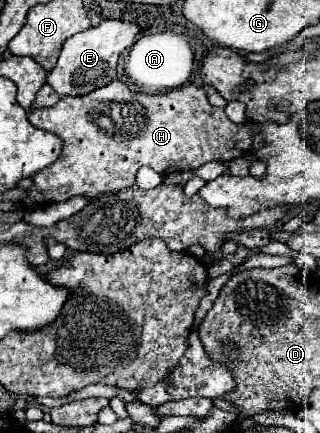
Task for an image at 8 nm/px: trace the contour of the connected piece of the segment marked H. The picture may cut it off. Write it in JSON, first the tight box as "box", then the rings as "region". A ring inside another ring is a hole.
{"box":[25,81,253,207],"region":[[[113,81],[111,85],[89,93],[87,97],[61,97],[57,105],[49,109],[35,109],[29,113],[29,121],[33,127],[49,131],[63,141],[63,151],[55,165],[49,165],[41,173],[35,173],[33,187],[25,191],[25,207],[37,207],[47,203],[61,203],[71,197],[83,195],[87,199],[97,197],[99,193],[121,191],[135,183],[135,175],[139,167],[147,165],[153,171],[167,175],[173,171],[193,171],[209,161],[231,161],[249,153],[253,143],[251,125],[235,125],[227,119],[223,109],[213,107],[207,101],[207,93],[203,87],[187,83],[179,89],[159,95],[147,95],[139,91],[129,91],[129,87],[121,81]]]}

